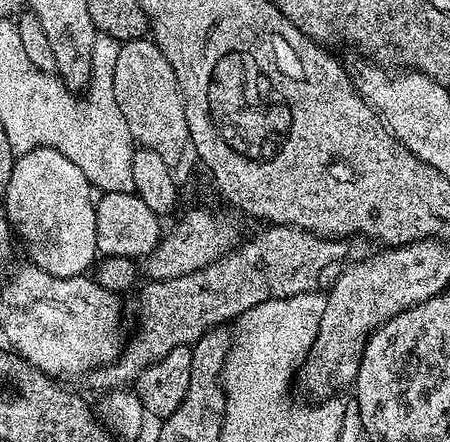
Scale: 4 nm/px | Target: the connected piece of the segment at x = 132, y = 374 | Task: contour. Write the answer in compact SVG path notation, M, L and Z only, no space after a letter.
M269 224L264 229L262 234L255 235L250 242L242 241L219 260L207 264L207 268L199 268L187 276L175 276L171 280L146 281L144 283L146 286L140 287L141 307L137 310L137 331L133 335L131 333L128 335L120 356L106 366L89 371L87 381L95 389L101 390L100 392L128 387L136 383L139 375L148 366L158 362L167 352L180 346L192 347L193 343L201 339L207 331L228 323L228 318L229 321L236 320L243 312L255 308L255 304L295 294L306 294L312 290L328 291L351 261L348 246L350 243L344 238L323 238L309 230L300 230L298 226Z

